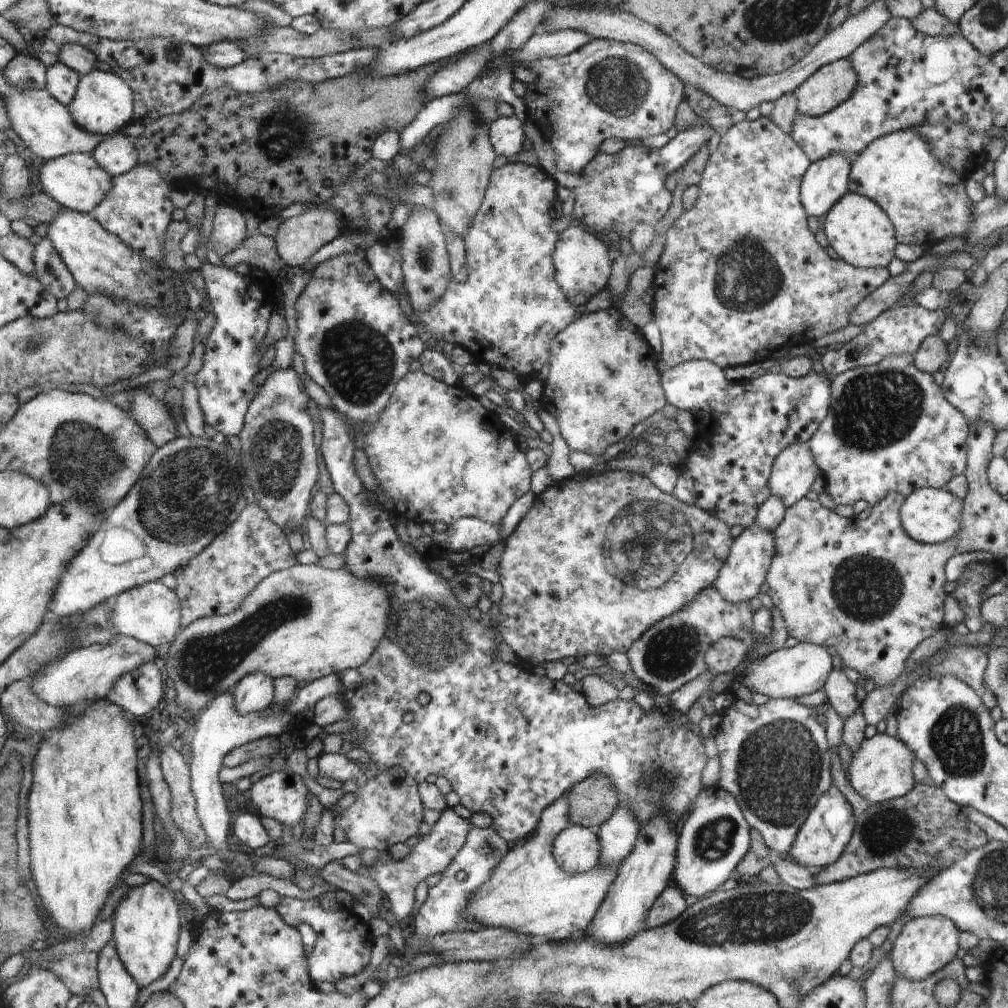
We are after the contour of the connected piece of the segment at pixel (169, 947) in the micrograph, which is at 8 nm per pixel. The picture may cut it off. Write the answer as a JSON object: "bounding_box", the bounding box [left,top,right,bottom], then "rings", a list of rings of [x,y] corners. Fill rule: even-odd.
{"bounding_box":[115,880,184,988],"rings":[[[156,880],[134,887],[116,909],[115,946],[127,970],[141,988],[164,978],[178,958],[180,929],[184,925],[181,904],[175,898],[175,884],[163,886]]]}

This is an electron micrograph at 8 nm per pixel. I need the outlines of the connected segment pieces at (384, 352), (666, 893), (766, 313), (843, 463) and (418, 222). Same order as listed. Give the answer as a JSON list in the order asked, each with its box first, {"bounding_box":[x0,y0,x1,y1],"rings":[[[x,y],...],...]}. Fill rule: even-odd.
[{"bounding_box":[295,255,424,427],"rings":[[[339,255],[335,258],[330,258],[324,263],[318,264],[313,274],[311,276],[311,282],[306,286],[302,295],[298,298],[295,305],[295,310],[297,311],[296,320],[296,336],[295,336],[295,350],[297,354],[304,357],[304,365],[306,367],[306,374],[308,378],[315,384],[318,384],[329,396],[332,402],[332,406],[340,412],[340,414],[345,415],[348,419],[354,421],[356,427],[363,426],[364,423],[374,424],[379,421],[379,415],[387,408],[388,402],[390,401],[390,396],[396,387],[396,384],[400,381],[400,378],[410,370],[410,364],[414,360],[423,357],[424,342],[416,336],[416,328],[410,324],[410,320],[404,316],[398,300],[388,294],[382,284],[377,280],[377,277],[372,272],[369,264],[367,262],[362,262],[358,264],[348,264],[345,255]]]},{"bounding_box":[645,883,686,929],"rings":[[[671,883],[663,891],[663,895],[658,898],[655,905],[651,907],[645,928],[652,929],[671,923],[684,913],[686,906],[684,893],[678,886]]]},{"bounding_box":[651,116,890,370],"rings":[[[761,116],[754,122],[750,122],[750,119],[742,120],[734,124],[720,138],[718,148],[709,155],[706,167],[702,172],[700,183],[697,186],[697,202],[692,208],[684,210],[670,230],[666,232],[663,252],[654,268],[655,274],[651,283],[654,291],[652,320],[662,334],[661,360],[666,362],[668,367],[695,359],[713,362],[723,370],[740,366],[740,364],[761,364],[763,361],[772,359],[772,354],[778,348],[790,350],[792,347],[807,345],[826,337],[829,333],[836,333],[846,328],[850,324],[850,316],[855,307],[890,280],[890,272],[886,267],[862,269],[851,266],[850,263],[844,264],[842,260],[832,260],[816,243],[815,234],[808,226],[807,212],[800,196],[803,175],[807,173],[811,164],[795,140],[765,116]]]},{"bounding_box":[807,355,970,507],"rings":[[[891,355],[884,358],[878,365],[869,365],[868,367],[859,367],[841,373],[831,379],[831,406],[824,422],[820,424],[820,429],[807,441],[811,454],[815,456],[821,474],[825,478],[824,493],[831,497],[831,500],[838,505],[852,505],[856,502],[866,502],[870,507],[882,501],[890,492],[901,493],[907,498],[917,489],[924,487],[933,487],[942,489],[952,478],[958,475],[965,475],[968,462],[968,450],[966,446],[968,434],[970,432],[970,421],[958,410],[947,402],[944,391],[940,390],[932,376],[925,374],[916,368],[914,356],[912,355]]]},{"bounding_box":[398,205,452,311],"rings":[[[415,205],[404,226],[398,230],[402,238],[404,290],[410,298],[410,305],[416,311],[431,309],[438,304],[452,280],[450,254],[442,226],[432,209]]]}]

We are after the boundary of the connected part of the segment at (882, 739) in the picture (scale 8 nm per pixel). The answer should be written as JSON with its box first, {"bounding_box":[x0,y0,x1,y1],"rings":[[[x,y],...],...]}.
{"bounding_box":[847,733,916,805],"rings":[[[877,733],[872,738],[865,739],[860,749],[854,753],[847,780],[853,790],[870,805],[903,798],[915,789],[916,782],[912,772],[914,760],[915,752],[902,740]]]}

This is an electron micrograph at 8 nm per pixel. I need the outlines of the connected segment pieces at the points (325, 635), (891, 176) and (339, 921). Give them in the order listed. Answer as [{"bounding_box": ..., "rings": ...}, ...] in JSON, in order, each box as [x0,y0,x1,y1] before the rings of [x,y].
[{"bounding_box":[167,563,391,715],"rings":[[[300,563],[270,574],[256,586],[236,613],[202,618],[180,632],[167,658],[172,666],[170,676],[174,678],[179,692],[178,704],[188,715],[202,714],[222,694],[233,690],[244,676],[251,673],[265,673],[272,679],[292,676],[303,685],[364,665],[387,636],[391,594],[384,583],[369,577],[359,578],[345,566],[327,569]]]},{"bounding_box":[849,129,975,247],"rings":[[[909,129],[883,135],[864,148],[851,164],[849,191],[866,196],[883,208],[896,228],[900,244],[932,247],[950,238],[966,240],[971,226],[975,225],[975,222],[972,223],[972,202],[966,194],[966,184],[956,182],[960,182],[958,174],[939,160],[916,130]]]},{"bounding_box":[273,897,374,984],"rings":[[[280,897],[279,904],[273,908],[280,914],[284,922],[294,926],[308,924],[317,940],[309,952],[308,967],[313,981],[326,981],[335,984],[343,977],[358,975],[358,972],[370,962],[374,936],[370,931],[368,922],[365,922],[351,909],[323,910],[319,898],[299,900],[298,898]]]}]

